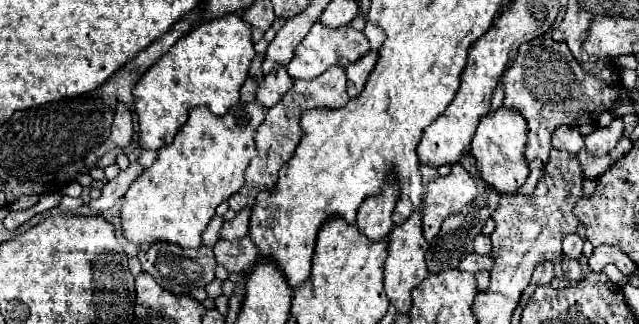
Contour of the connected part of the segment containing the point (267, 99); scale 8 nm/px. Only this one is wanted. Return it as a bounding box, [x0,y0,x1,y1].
[256,67,292,109]

